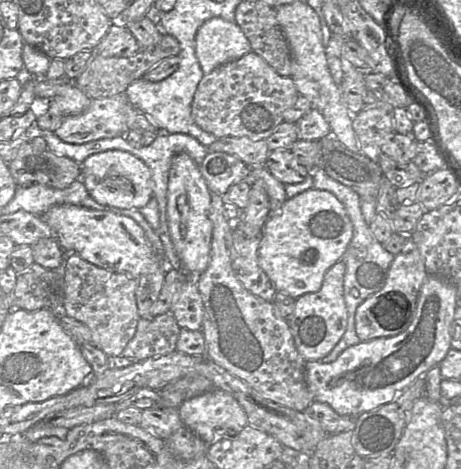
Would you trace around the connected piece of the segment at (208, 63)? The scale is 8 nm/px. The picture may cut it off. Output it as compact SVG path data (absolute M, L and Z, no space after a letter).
M220 17L204 22L195 37L195 52L204 75L251 51L250 43L238 24Z

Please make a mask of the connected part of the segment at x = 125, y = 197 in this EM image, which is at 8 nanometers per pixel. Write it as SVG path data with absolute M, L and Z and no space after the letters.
M109 150L90 155L81 163L81 180L92 199L105 206L140 209L153 196L149 167L141 159L126 151Z

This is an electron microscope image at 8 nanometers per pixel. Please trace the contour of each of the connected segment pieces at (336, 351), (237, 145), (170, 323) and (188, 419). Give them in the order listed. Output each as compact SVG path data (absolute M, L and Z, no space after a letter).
M317 166L310 170L310 174L313 177L313 187L315 189L326 190L333 193L343 204L353 227L352 239L342 257L346 266L344 275L344 299L348 312L347 328L332 351L321 360L317 360L330 363L335 361L345 349L361 342L355 328L356 310L362 302L384 287L389 267L395 256L388 252L383 245L374 238L369 225L365 222L361 213L360 196L353 189L334 180Z
M246 136L217 138L207 147L207 150L208 152L224 152L234 155L250 168L265 166L270 152L266 139L252 140Z
M171 312L150 319L132 362L169 354L176 350L180 327Z
M219 388L184 401L178 411L183 424L208 445L237 435L248 424L239 402Z

